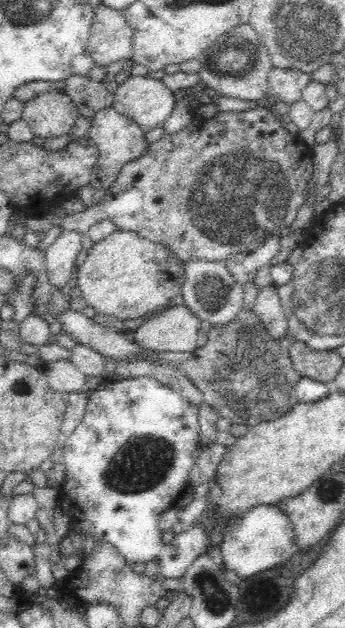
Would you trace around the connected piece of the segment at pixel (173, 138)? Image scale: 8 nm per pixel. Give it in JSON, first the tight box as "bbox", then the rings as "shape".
{"bbox":[26,107,314,262],"shape":[[[258,107],[250,108],[240,113],[224,113],[218,111],[211,119],[204,121],[194,121],[190,123],[185,129],[178,132],[171,132],[169,130],[162,138],[154,143],[151,143],[144,149],[144,153],[138,159],[132,159],[128,163],[124,163],[120,167],[120,173],[116,175],[116,179],[110,183],[110,187],[106,189],[104,199],[100,202],[88,206],[84,211],[78,213],[66,214],[65,216],[56,216],[52,211],[45,212],[40,217],[26,218],[27,229],[32,231],[48,231],[53,226],[58,225],[61,229],[69,229],[70,231],[79,231],[86,234],[90,227],[94,226],[99,221],[112,221],[116,224],[118,230],[133,231],[138,235],[148,239],[148,241],[165,245],[176,257],[184,262],[189,259],[202,259],[205,261],[220,261],[226,262],[227,259],[235,253],[252,251],[255,247],[262,245],[265,239],[280,236],[282,228],[289,227],[290,223],[294,221],[298,207],[304,203],[306,199],[306,185],[312,177],[314,171],[312,165],[313,149],[307,146],[298,134],[289,133],[281,124],[281,121],[270,110]]]}

